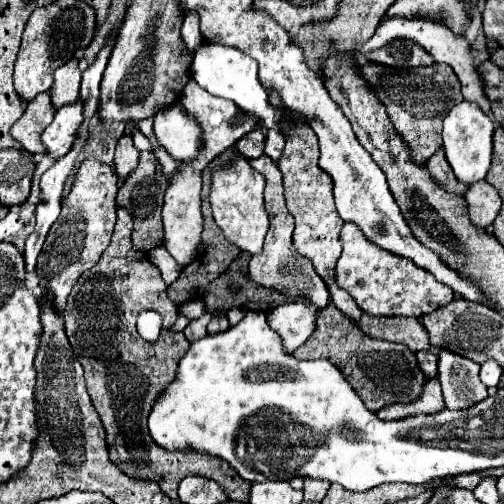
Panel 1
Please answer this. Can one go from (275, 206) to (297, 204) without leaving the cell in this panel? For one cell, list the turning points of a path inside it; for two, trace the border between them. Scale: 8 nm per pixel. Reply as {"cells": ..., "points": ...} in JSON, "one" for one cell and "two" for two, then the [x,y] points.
{"cells":"two","points":[[277,163],[282,173],[285,201],[288,210],[292,213],[295,220],[293,245],[302,256],[312,261],[316,272],[324,279]]}

